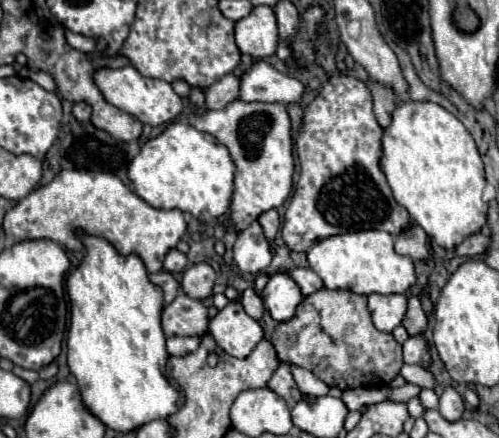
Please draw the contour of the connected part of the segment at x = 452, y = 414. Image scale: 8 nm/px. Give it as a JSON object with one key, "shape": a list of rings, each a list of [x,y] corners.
{"shape":[[[452,386],[444,388],[444,392],[440,396],[440,408],[438,408],[438,412],[446,420],[450,420],[450,422],[462,418],[462,414],[464,414],[464,402],[462,402],[460,394],[456,392],[456,388],[452,388]]]}

